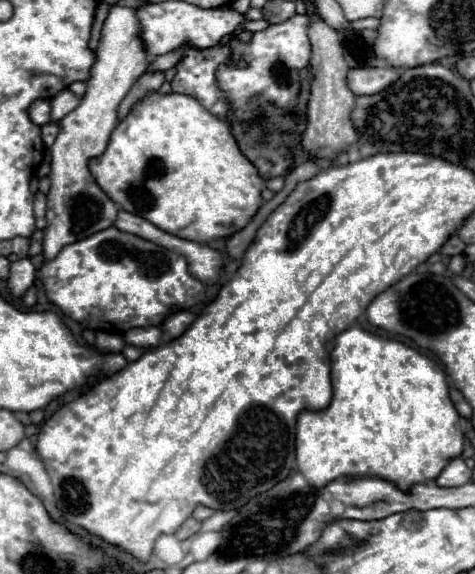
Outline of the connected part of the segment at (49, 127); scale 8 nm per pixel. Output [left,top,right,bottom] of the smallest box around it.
[40,122,58,148]

